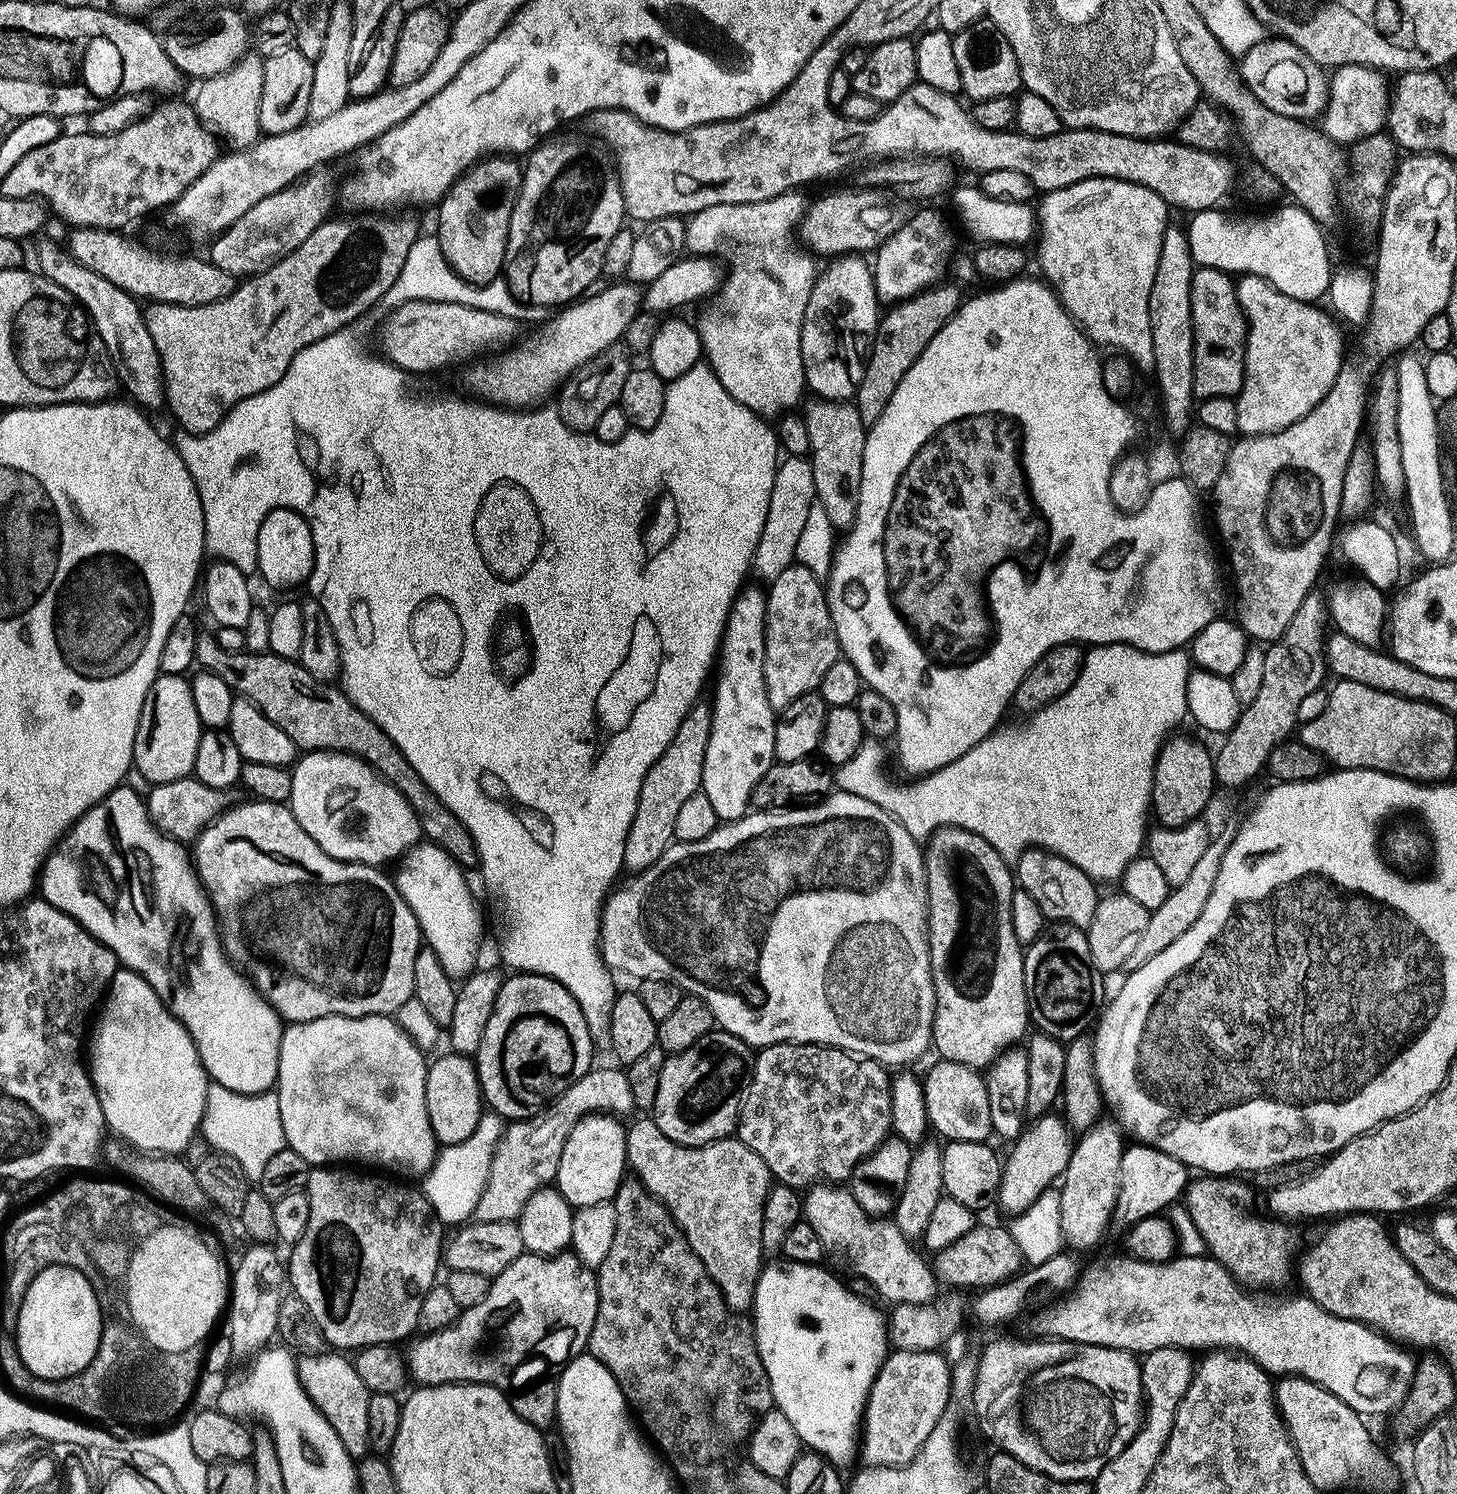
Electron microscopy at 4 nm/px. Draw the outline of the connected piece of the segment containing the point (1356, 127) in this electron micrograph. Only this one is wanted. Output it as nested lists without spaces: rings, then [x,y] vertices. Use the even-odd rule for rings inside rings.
[[[1362,64],[1336,68],[1330,76],[1330,87],[1326,92],[1322,113],[1324,135],[1341,146],[1352,146],[1367,136],[1379,133],[1386,124],[1390,99],[1390,84],[1384,78],[1383,71]]]

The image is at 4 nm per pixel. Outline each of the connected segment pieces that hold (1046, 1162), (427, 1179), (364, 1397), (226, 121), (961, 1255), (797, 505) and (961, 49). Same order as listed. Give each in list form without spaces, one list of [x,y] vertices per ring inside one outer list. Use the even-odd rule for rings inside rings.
[[[1045,1114],[1033,1119],[1016,1137],[1011,1145],[1012,1153],[1003,1161],[998,1204],[1008,1214],[1025,1212],[1042,1193],[1049,1191],[1067,1173],[1073,1147],[1073,1133],[1059,1115]]]
[[[484,1114],[481,1115],[474,1134],[470,1134],[466,1142],[450,1144],[439,1149],[435,1164],[423,1177],[422,1191],[424,1197],[432,1203],[441,1224],[460,1226],[473,1219],[478,1198],[490,1174],[492,1152],[496,1149],[496,1143],[500,1141],[500,1135],[504,1133],[505,1127],[505,1121],[501,1117]]]
[[[325,1350],[319,1355],[301,1355],[296,1362],[296,1373],[314,1406],[334,1426],[334,1434],[342,1438],[342,1446],[354,1458],[367,1457],[370,1452],[369,1408],[370,1393],[366,1382],[358,1378],[358,1370],[344,1354]]]
[[[245,54],[236,63],[231,64],[222,74],[211,76],[209,80],[199,81],[194,99],[198,118],[229,149],[249,148],[260,139],[260,119],[258,106],[262,100],[262,74],[264,57]],[[225,140],[225,141],[224,141]]]
[[[972,1228],[958,1242],[946,1246],[946,1250],[935,1253],[934,1271],[941,1285],[953,1284],[953,1289],[972,1288],[983,1290],[993,1288],[996,1284],[1012,1279],[1022,1268],[1022,1257],[1018,1250],[1018,1242],[1014,1242],[1011,1231],[1004,1228]]]
[[[791,456],[781,459],[774,474],[774,490],[770,490],[770,506],[766,510],[766,526],[762,526],[762,536],[753,556],[753,571],[771,582],[795,563],[796,546],[802,535],[810,506],[817,503],[814,490],[814,470],[811,459]]]
[[[985,18],[977,24],[966,26],[966,30],[955,33],[952,37],[952,49],[963,95],[968,95],[970,101],[977,102],[999,96],[1015,97],[1021,91],[1018,58],[1014,58],[1010,42],[1006,42],[1002,30],[998,30],[992,20]]]

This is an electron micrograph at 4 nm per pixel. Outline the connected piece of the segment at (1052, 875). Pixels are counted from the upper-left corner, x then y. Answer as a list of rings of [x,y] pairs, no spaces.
[[[1030,848],[1014,862],[1014,876],[1022,891],[1038,902],[1038,910],[1042,910],[1045,921],[1087,929],[1094,918],[1101,897],[1101,893],[1096,892],[1097,881],[1078,870],[1078,866],[1066,862],[1066,858],[1047,852],[1045,848]]]

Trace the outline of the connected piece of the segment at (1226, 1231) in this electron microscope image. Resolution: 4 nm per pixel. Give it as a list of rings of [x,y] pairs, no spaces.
[[[1204,1174],[1199,1177],[1201,1180],[1193,1179],[1191,1183],[1189,1183],[1188,1187],[1184,1189],[1182,1193],[1182,1201],[1184,1200],[1184,1204],[1188,1207],[1188,1216],[1192,1219],[1192,1224],[1196,1227],[1196,1232],[1198,1235],[1204,1239],[1204,1244],[1207,1251],[1210,1253],[1213,1260],[1216,1260],[1219,1264],[1223,1266],[1224,1269],[1230,1273],[1235,1280],[1238,1281],[1245,1289],[1248,1290],[1272,1290],[1268,1288],[1280,1288],[1283,1286],[1284,1283],[1287,1282],[1288,1279],[1293,1279],[1294,1276],[1294,1261],[1297,1259],[1298,1256],[1298,1248],[1296,1252],[1296,1232],[1291,1223],[1285,1222],[1279,1218],[1267,1218],[1268,1220],[1259,1220],[1256,1216],[1248,1216],[1244,1217],[1242,1213],[1236,1209],[1236,1191],[1239,1190],[1240,1184],[1238,1181],[1239,1179],[1236,1178],[1229,1178],[1228,1176],[1213,1176],[1211,1174]]]

